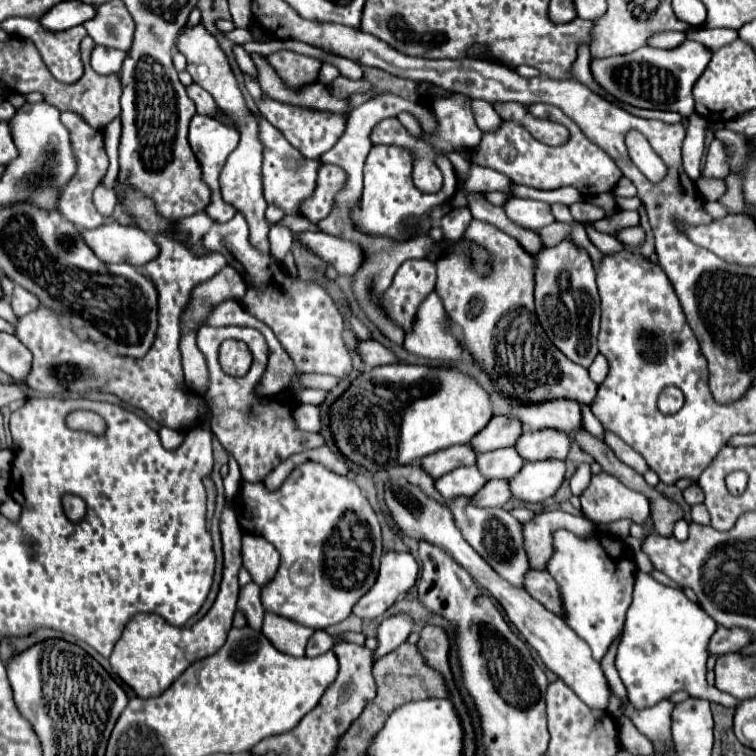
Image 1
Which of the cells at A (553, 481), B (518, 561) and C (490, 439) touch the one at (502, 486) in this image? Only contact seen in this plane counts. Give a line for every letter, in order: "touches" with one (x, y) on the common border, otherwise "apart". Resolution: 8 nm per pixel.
A: touches (510, 488)
B: touches (484, 506)
C: apart

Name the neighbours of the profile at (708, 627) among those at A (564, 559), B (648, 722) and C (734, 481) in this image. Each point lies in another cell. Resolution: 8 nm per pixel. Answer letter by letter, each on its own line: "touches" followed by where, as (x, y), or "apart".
A: touches (630, 604)
B: touches (648, 706)
C: apart

